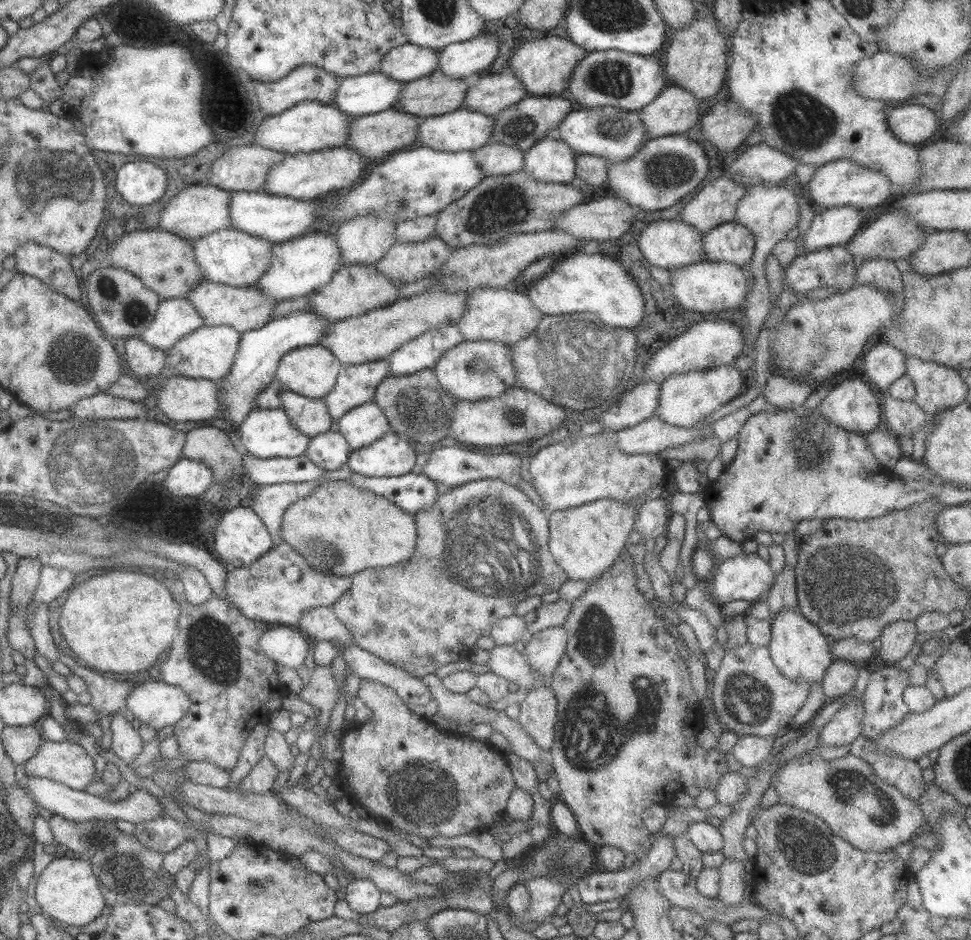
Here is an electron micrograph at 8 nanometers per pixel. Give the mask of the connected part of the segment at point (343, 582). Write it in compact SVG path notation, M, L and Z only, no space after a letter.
M282 541L249 566L227 568L224 578L223 592L219 598L233 605L243 617L293 628L296 628L299 618L311 608L332 607L333 602L348 592L351 585L350 577L315 572L300 554Z

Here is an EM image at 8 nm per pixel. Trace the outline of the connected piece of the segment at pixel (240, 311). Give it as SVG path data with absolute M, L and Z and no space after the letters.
M202 280L186 298L207 326L227 325L234 328L238 333L259 328L272 319L272 312L276 300L262 295L255 286L253 287L230 287L226 284L211 283Z

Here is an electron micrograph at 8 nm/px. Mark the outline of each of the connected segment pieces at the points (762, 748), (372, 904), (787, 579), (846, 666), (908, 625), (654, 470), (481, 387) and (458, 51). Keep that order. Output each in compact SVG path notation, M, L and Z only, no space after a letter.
M741 735L737 743L732 746L731 753L739 766L760 766L760 762L768 757L771 752L771 744L775 740L771 738L757 737L754 735Z
M357 878L345 886L345 900L348 907L359 914L368 915L379 907L380 890L371 880Z
M783 565L783 568L774 575L774 582L767 594L769 619L773 618L783 608L797 610L796 584L794 583L794 569Z
M843 660L831 662L831 665L825 670L823 678L820 680L822 686L821 694L827 701L851 693L857 678L858 672L866 670L866 662L849 663Z
M899 620L885 626L879 634L881 646L877 651L886 665L896 665L913 648L918 633L913 621Z
M604 430L542 447L529 460L527 470L532 487L546 506L543 512L549 514L599 499L611 499L618 503L635 502L661 482L666 463L656 454L621 452L616 445L616 432Z
M491 339L463 341L445 351L431 369L441 388L457 401L476 402L483 398L497 398L506 388L516 384L510 347Z
M479 33L471 40L447 44L438 50L439 72L454 79L464 79L487 68L499 50L497 38Z

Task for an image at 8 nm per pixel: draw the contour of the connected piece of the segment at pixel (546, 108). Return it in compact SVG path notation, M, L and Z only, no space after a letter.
M529 94L516 104L505 108L497 116L493 116L491 141L525 152L539 140L544 139L546 136L554 135L558 126L561 125L561 121L574 108L576 106L570 100L567 100L566 97L533 96Z

